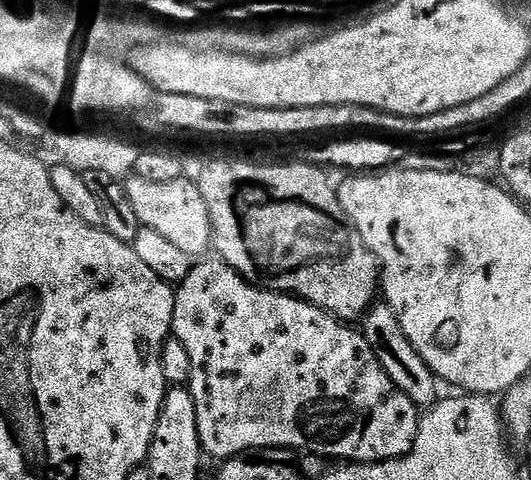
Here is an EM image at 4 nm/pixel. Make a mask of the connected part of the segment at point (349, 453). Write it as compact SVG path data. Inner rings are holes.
M208 257L197 262L190 269L188 276L175 288L175 293L172 335L178 341L182 341L186 353L190 353L190 377L186 386L194 397L198 437L201 448L207 454L209 451L216 461L223 461L243 451L263 447L293 447L295 451L322 455L329 460L351 461L353 464L384 463L387 459L401 459L403 455L412 451L418 434L421 412L412 404L410 397L406 397L406 393L402 393L402 389L398 389L398 385L390 381L386 369L382 369L382 361L378 361L374 349L370 349L364 334L357 328L356 331L352 328L355 326L349 325L345 320L335 319L330 313L310 305L304 299L297 299L295 295L282 295L279 291L270 291L248 282L219 257Z

